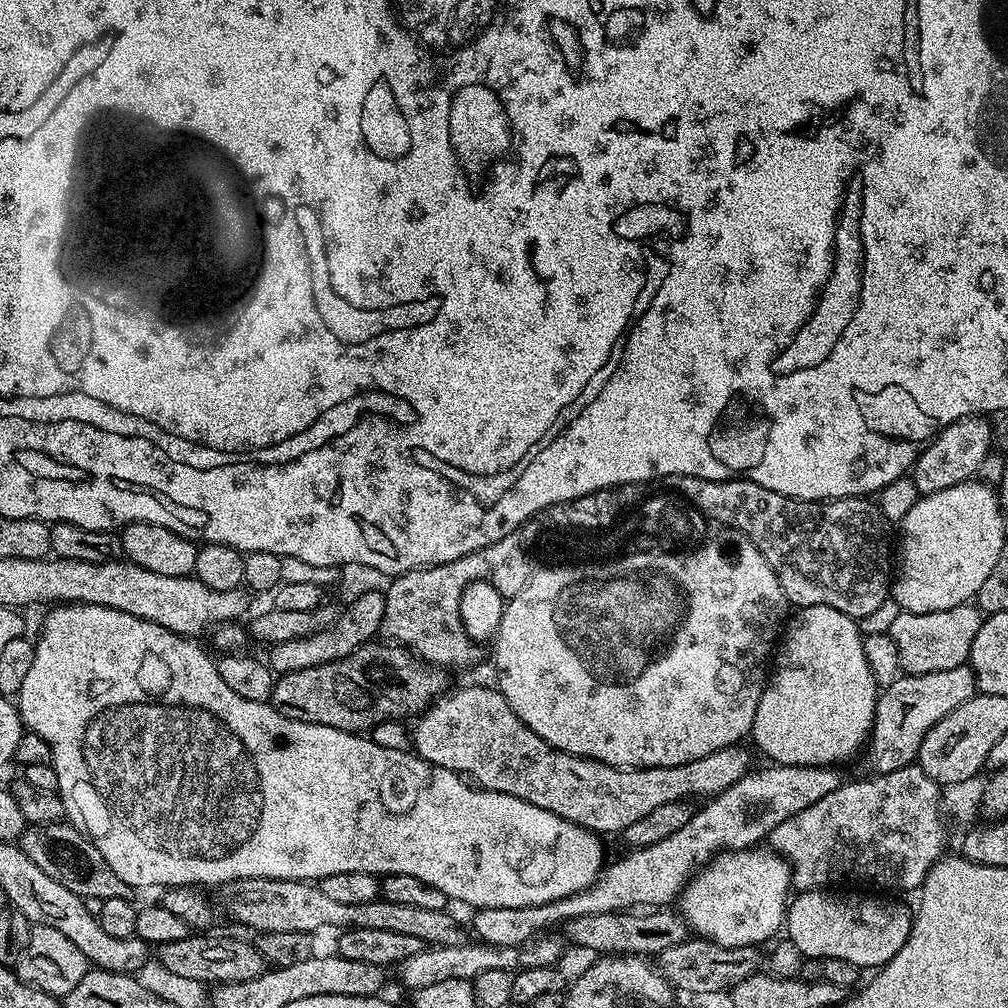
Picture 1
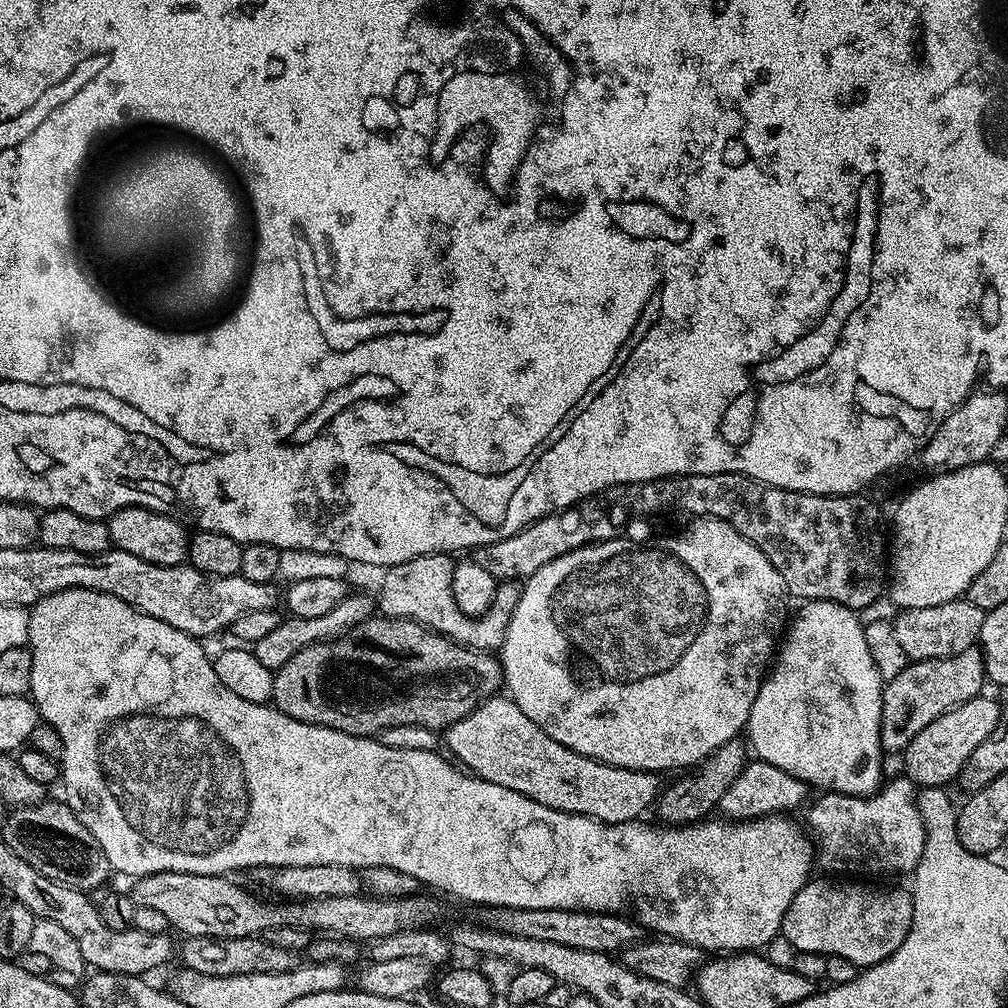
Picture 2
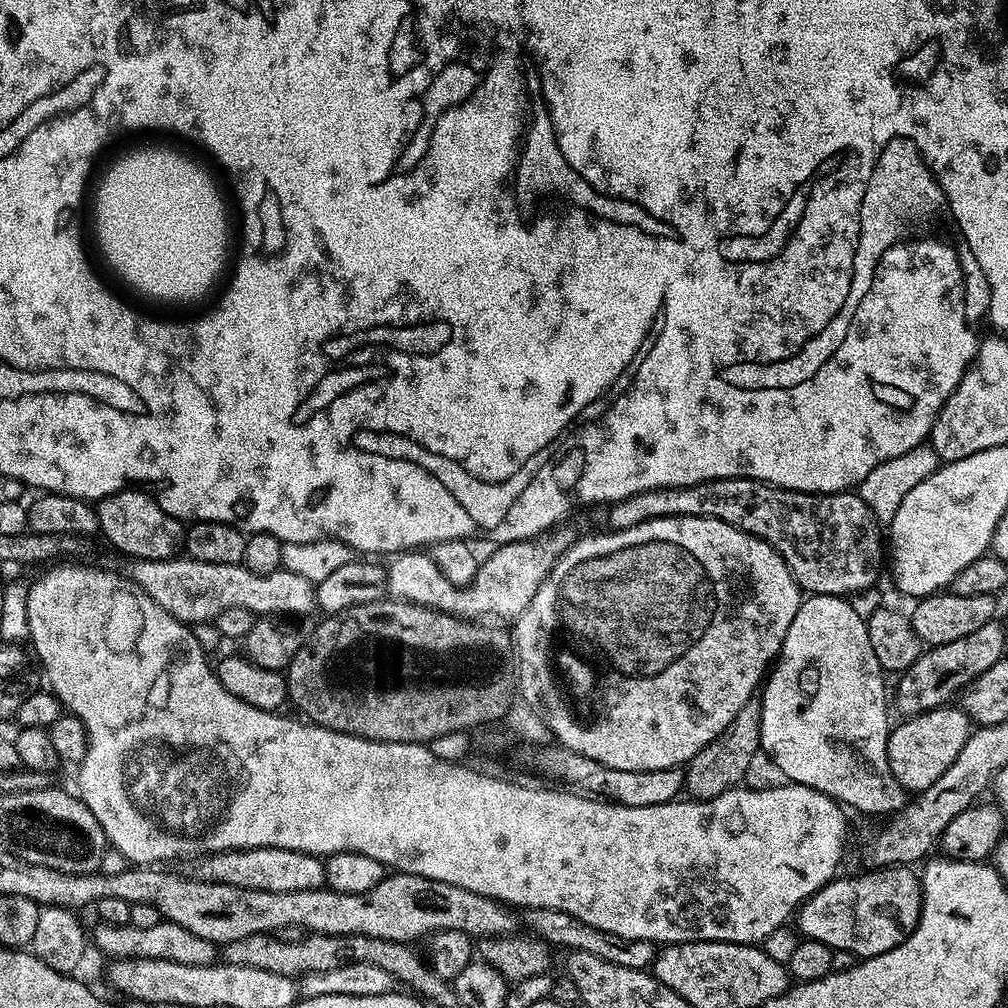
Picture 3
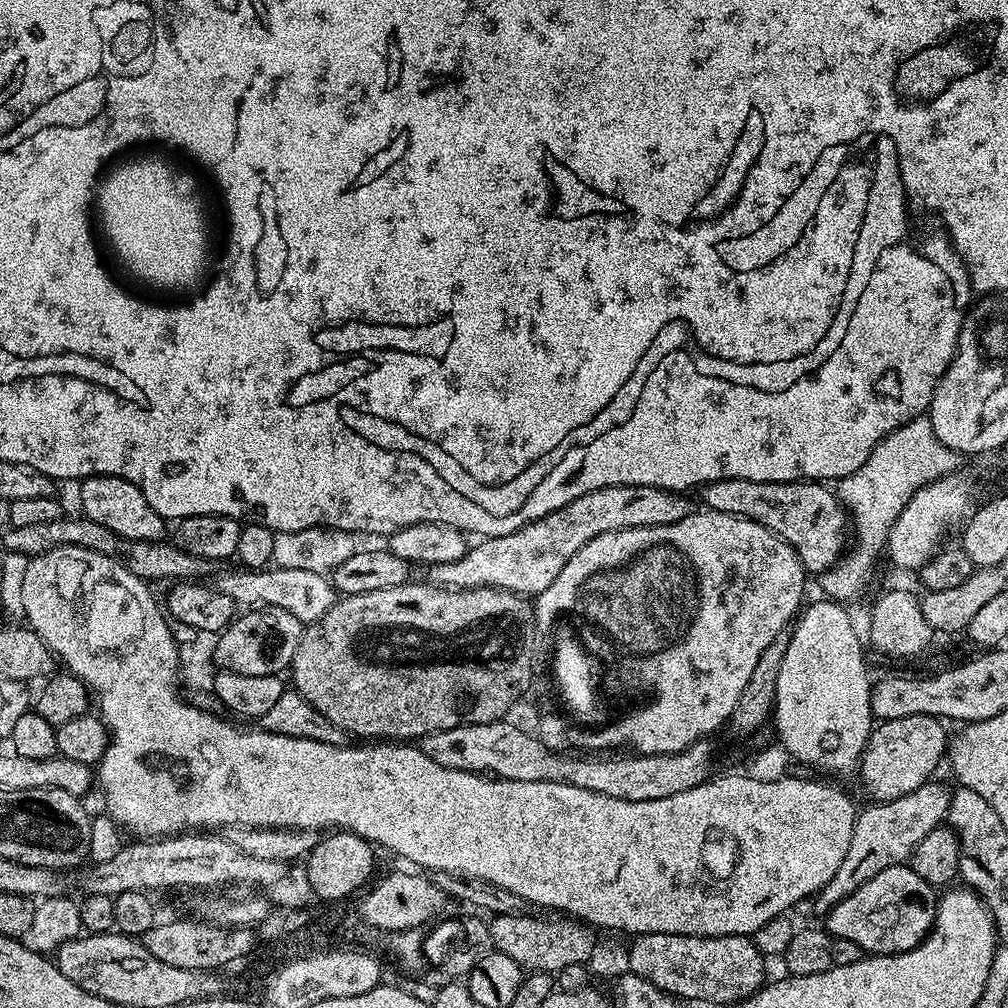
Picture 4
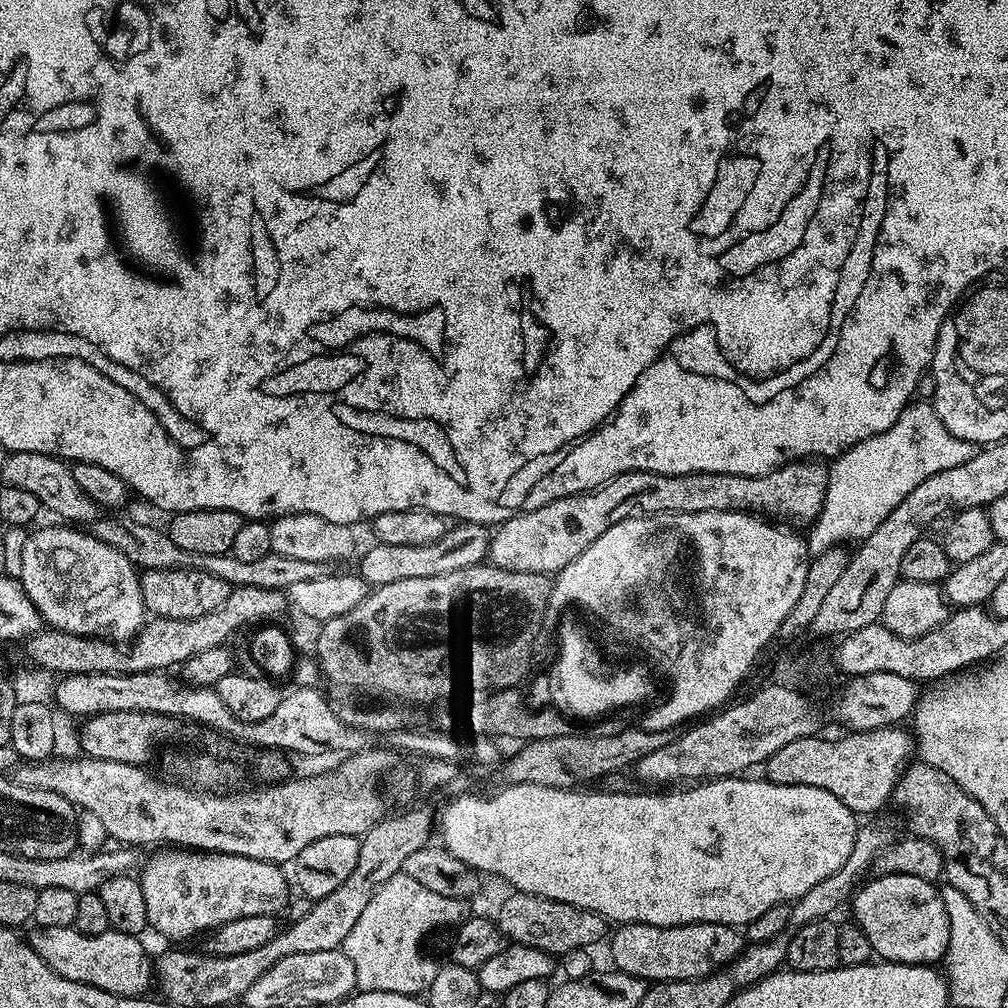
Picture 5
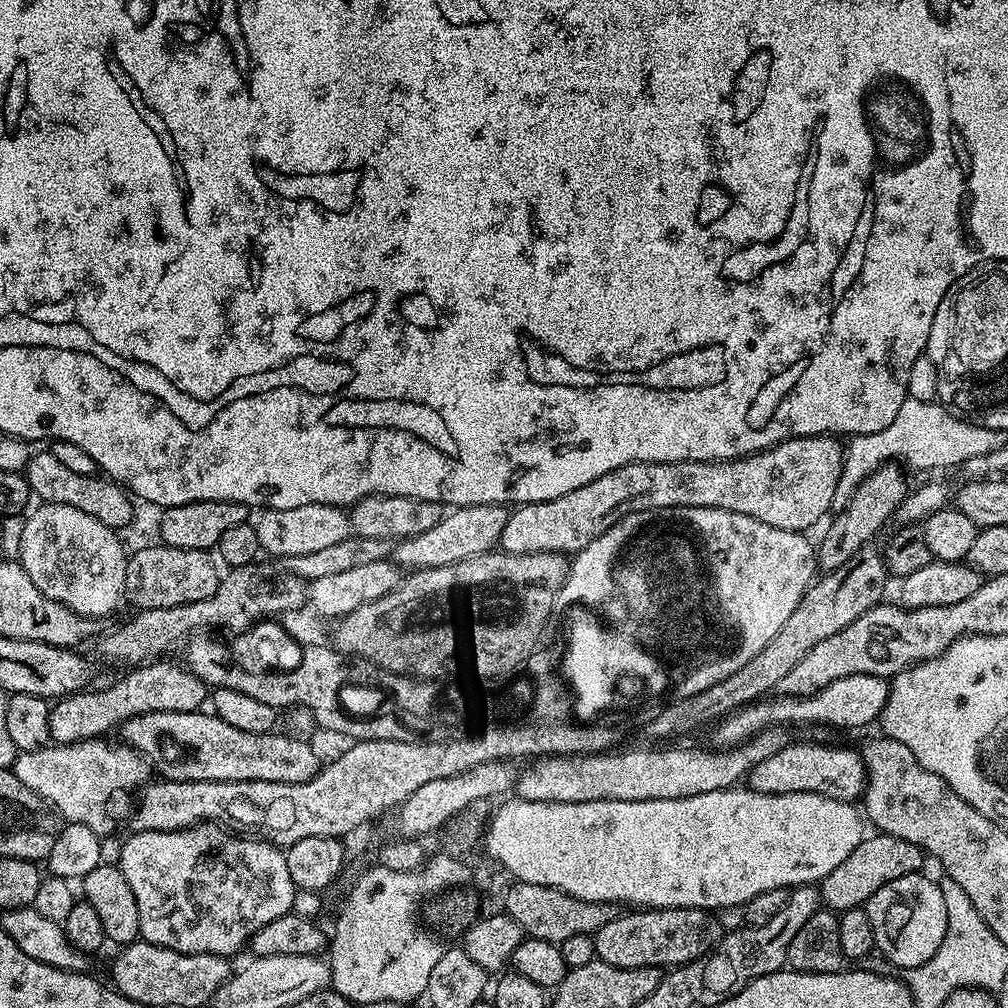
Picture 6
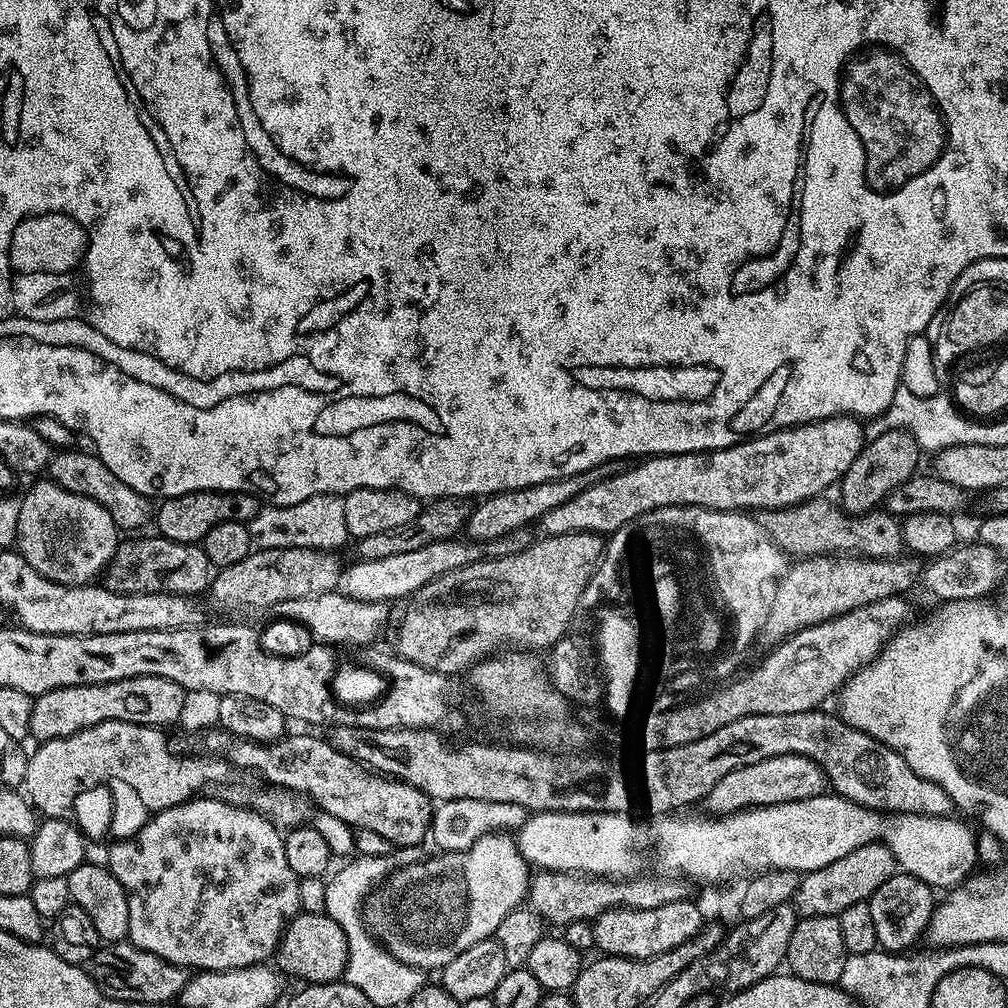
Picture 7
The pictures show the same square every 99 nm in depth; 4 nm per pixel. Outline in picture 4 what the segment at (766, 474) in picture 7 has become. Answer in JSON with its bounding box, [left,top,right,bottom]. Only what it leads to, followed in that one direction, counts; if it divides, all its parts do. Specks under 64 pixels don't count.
[427,480,850,598]

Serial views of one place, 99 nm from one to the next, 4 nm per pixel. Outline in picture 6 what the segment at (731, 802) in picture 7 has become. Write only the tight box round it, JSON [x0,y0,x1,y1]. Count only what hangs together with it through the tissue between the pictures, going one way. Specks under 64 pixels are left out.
[746,743,866,802]

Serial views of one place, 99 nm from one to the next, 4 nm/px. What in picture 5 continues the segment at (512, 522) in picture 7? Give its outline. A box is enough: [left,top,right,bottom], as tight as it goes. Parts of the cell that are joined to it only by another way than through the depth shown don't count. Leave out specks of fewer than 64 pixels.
[358,522,492,588]

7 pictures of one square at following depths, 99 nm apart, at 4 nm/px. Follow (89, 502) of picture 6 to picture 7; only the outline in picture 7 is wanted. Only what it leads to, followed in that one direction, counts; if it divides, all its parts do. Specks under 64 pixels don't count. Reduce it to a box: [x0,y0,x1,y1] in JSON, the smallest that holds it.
[47,450,154,529]

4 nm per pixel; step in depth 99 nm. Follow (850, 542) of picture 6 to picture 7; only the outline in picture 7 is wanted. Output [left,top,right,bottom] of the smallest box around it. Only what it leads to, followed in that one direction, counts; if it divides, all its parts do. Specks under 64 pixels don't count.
[838,428,922,514]

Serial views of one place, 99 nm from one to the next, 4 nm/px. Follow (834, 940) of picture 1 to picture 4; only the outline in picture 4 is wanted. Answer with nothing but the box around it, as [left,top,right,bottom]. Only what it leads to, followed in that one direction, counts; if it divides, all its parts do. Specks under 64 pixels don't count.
[826,863,938,954]

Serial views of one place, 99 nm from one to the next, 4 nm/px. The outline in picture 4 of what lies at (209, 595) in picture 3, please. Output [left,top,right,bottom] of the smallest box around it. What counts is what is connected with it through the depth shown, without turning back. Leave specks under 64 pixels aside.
[215,566,338,626]

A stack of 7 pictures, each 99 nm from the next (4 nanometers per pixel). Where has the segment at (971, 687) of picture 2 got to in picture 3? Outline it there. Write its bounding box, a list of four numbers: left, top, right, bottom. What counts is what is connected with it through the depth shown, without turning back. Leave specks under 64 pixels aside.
[896,622,1004,718]

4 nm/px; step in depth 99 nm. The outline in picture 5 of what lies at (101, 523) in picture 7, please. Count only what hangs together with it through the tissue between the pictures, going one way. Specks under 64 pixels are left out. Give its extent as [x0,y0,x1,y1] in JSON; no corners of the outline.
[18,526,146,642]

